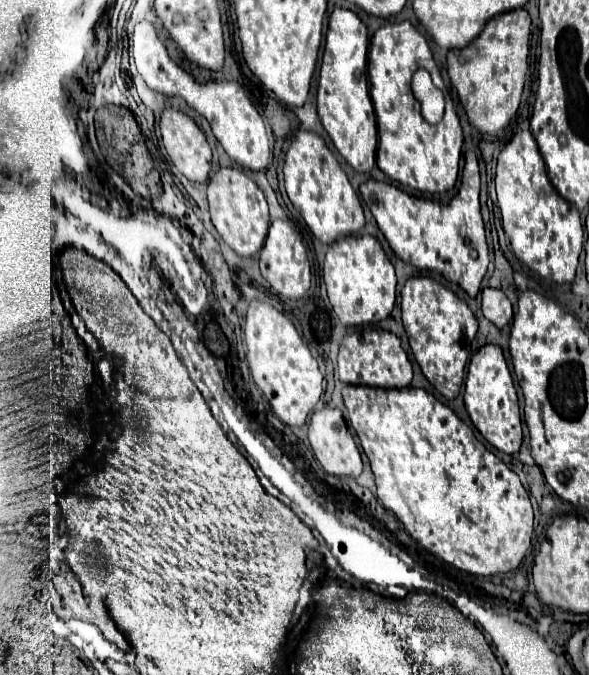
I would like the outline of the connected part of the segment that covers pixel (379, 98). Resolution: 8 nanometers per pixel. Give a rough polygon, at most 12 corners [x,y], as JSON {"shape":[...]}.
{"shape":[[409,21],[369,43],[377,167],[443,193],[459,175],[463,131],[451,99],[437,125],[411,91],[417,69],[445,91]]}

